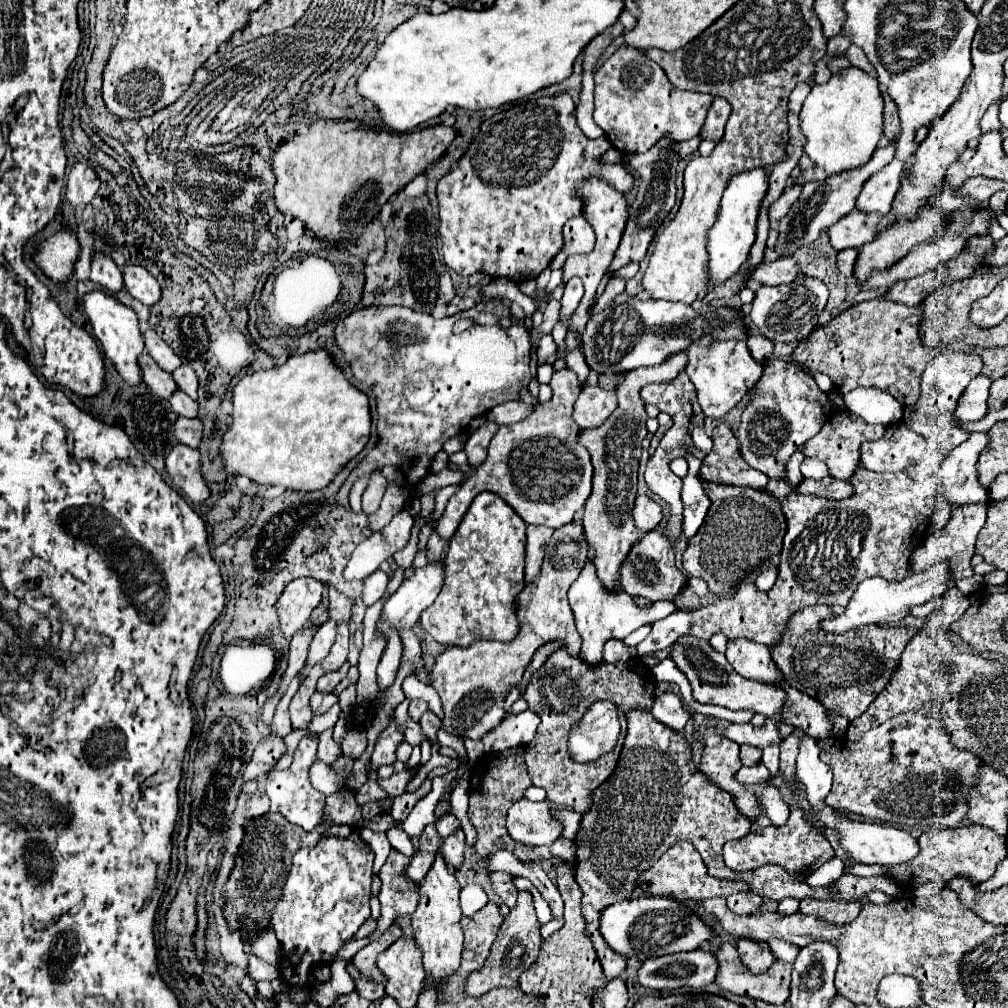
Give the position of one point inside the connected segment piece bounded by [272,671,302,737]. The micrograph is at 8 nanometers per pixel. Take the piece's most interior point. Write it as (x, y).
(281, 726)

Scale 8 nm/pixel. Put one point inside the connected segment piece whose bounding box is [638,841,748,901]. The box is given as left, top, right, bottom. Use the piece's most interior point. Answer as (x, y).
(680, 873)

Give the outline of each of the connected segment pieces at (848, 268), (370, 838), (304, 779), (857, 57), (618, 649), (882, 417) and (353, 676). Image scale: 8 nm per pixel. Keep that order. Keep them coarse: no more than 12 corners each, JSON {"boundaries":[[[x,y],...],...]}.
{"boundaries":[[[844,249],[836,255],[838,271],[852,277],[856,249]],[[360,829],[362,840],[375,853],[372,873],[378,874],[392,846],[385,833]],[[302,739],[288,769],[266,777],[270,811],[312,831],[326,797],[310,783],[316,739]],[[848,47],[846,57],[852,67],[876,75],[860,47]],[[610,639],[604,646],[604,663],[627,662],[634,647]],[[880,389],[840,393],[866,423],[902,421],[902,405]],[[351,666],[347,676],[336,687],[336,695],[359,677],[357,666]]]}

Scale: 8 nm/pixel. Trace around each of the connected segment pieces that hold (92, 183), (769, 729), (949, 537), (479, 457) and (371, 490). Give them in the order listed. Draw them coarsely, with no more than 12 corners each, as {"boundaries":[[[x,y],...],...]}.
{"boundaries":[[[86,161],[74,163],[66,199],[74,207],[96,197],[100,181]],[[780,715],[766,727],[728,725],[722,735],[738,745],[766,747],[780,743],[776,723]],[[988,503],[952,509],[948,525],[914,551],[910,567],[924,571],[936,559],[972,577],[974,541]],[[484,423],[464,445],[470,465],[486,459],[488,443],[498,431]],[[374,469],[362,495],[368,515],[378,509],[388,481]]]}

